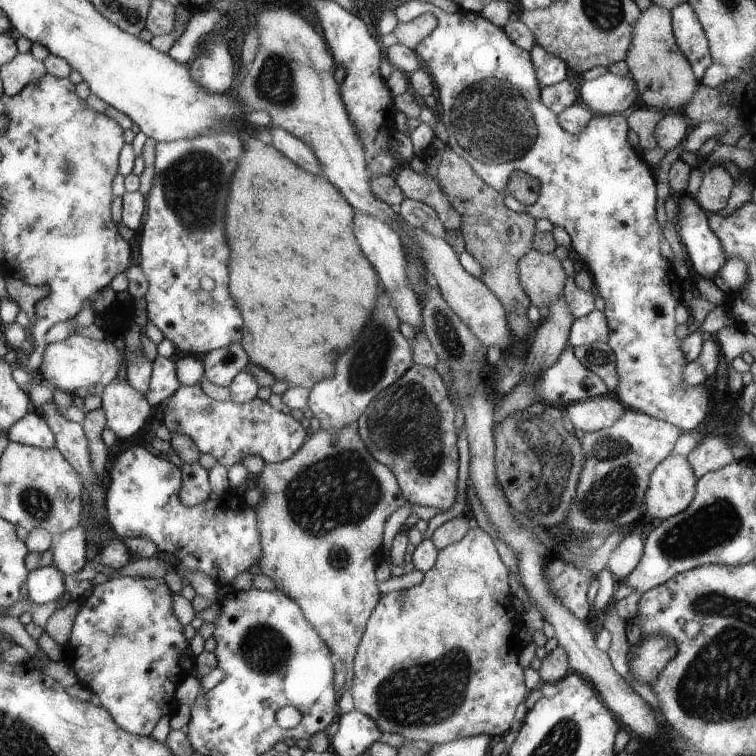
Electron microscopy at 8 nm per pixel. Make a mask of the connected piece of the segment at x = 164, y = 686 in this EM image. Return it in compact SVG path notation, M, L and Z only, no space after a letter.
M119 577L110 578L103 583L98 583L92 594L88 597L81 599L79 604L79 610L77 616L74 618L73 628L71 629L71 634L66 644L64 651L65 657L63 661L74 670L74 673L79 678L79 683L84 687L88 688L91 692L98 695L102 707L108 710L110 717L117 722L120 728L124 729L125 732L133 733L137 736L148 737L151 736L158 720L166 714L171 714L174 710L178 708L178 703L175 698L175 691L178 684L181 682L183 670L180 670L179 658L180 652L186 652L189 644L187 643L184 634L182 634L183 627L180 626L178 618L176 618L175 613L172 612L172 598L170 598L170 590L166 586L163 578L159 579L146 579L146 578L134 578L134 577Z

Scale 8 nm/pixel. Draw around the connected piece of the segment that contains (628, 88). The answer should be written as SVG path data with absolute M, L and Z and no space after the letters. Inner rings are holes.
M610 72L584 82L578 93L580 102L594 115L626 115L637 106L639 98L632 78L621 78Z

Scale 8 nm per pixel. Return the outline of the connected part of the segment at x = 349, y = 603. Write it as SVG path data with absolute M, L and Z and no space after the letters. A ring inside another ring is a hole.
M348 425L334 434L319 429L288 460L266 462L258 476L257 487L264 494L260 504L254 506L261 532L262 558L257 563L261 574L274 580L280 592L301 606L306 620L329 646L330 653L351 673L369 617L381 601L374 572L378 566L384 524L394 510L409 504L402 496L397 477L391 468L373 457L355 426Z

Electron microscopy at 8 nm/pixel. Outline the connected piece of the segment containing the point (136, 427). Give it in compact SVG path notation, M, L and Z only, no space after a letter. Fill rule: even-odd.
M114 378L104 386L101 408L107 418L107 427L120 440L136 436L153 417L147 396L138 392L126 379L119 382Z

